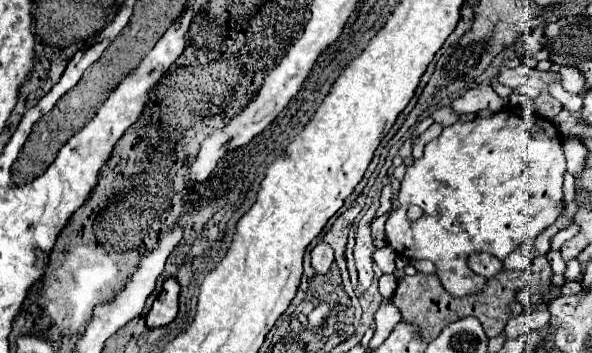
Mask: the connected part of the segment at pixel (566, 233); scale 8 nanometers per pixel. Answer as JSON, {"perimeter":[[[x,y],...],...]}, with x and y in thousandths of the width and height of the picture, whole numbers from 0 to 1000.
{"perimeter":[[[963,640],[963,646],[949,646],[936,674],[932,674],[932,686],[929,686],[929,703],[932,708],[946,708],[946,697],[956,686],[956,680],[963,680],[966,669],[973,663],[973,640]]]}

